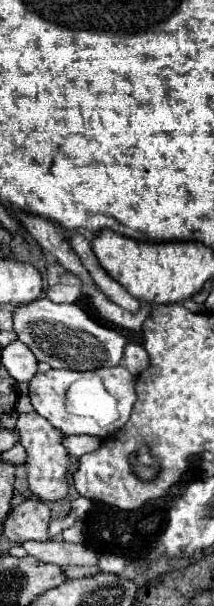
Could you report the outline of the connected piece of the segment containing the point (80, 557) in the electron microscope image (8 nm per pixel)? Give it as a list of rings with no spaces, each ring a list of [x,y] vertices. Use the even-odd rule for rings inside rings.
[[[26,541],[24,549],[28,551],[28,555],[46,555],[44,561],[48,563],[56,563],[60,567],[64,565],[76,565],[76,567],[96,567],[98,565],[98,555],[88,549],[86,545],[68,545],[68,543],[54,543],[54,541],[46,541],[46,543],[34,543],[34,541]]]

